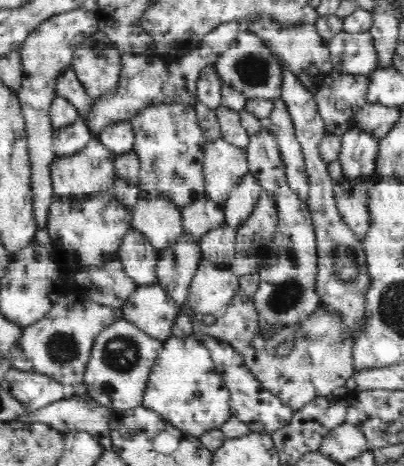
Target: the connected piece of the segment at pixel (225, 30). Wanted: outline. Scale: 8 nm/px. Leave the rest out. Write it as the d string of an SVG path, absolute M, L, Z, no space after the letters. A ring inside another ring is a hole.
M240 23L219 24L214 31L205 36L198 48L179 59L167 61L158 56L131 56L123 62L119 76L119 85L115 90L92 102L92 109L85 120L93 137L98 137L109 126L119 123L131 123L137 114L145 108L162 103L195 107L198 101L198 81L202 72L217 63L219 56L231 47L240 32Z

